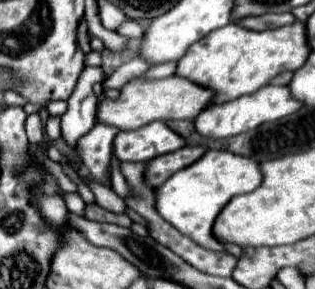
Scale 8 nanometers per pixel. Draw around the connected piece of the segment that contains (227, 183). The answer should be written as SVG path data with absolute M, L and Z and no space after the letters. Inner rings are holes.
M207 151L199 161L175 173L165 185L157 189L157 211L159 215L179 229L183 235L191 237L201 247L213 251L225 251L223 245L213 237L213 221L219 211L229 203L231 197L251 193L263 181L259 163L245 155L235 155L229 151Z

